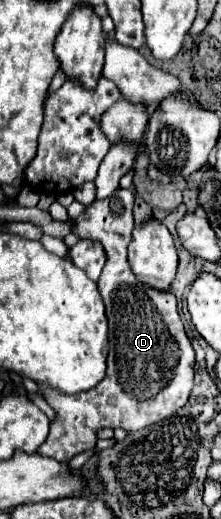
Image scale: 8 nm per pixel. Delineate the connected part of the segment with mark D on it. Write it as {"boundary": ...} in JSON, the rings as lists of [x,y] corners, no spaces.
{"boundary":[[[117,188],[107,200],[99,200],[99,204],[93,202],[73,220],[75,234],[99,240],[107,252],[107,264],[97,282],[109,318],[107,376],[99,382],[99,388],[79,392],[79,396],[63,396],[61,392],[51,392],[51,388],[41,388],[43,398],[57,412],[57,418],[51,422],[47,440],[37,448],[39,456],[69,462],[73,456],[95,448],[95,432],[99,428],[123,428],[125,432],[143,430],[149,424],[173,416],[187,402],[193,388],[195,352],[179,318],[175,296],[139,284],[127,264],[133,204],[133,190]]]}

